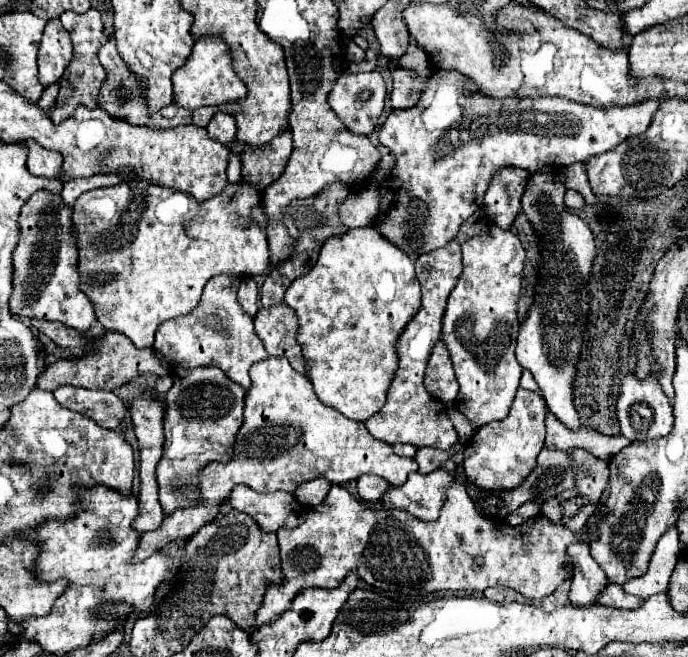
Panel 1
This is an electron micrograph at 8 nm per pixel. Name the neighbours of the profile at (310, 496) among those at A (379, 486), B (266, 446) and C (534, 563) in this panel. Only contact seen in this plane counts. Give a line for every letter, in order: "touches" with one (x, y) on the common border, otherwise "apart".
A: apart
B: touches (311, 479)
C: touches (323, 499)

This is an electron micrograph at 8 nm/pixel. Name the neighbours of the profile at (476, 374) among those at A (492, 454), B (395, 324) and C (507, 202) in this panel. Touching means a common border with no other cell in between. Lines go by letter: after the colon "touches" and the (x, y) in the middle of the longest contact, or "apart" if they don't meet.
A: touches (507, 413)
B: apart
C: touches (498, 225)

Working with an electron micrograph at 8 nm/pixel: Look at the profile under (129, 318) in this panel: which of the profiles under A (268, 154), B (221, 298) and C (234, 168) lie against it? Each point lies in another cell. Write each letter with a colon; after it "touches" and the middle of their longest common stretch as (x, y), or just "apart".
A: touches (252, 186)
B: touches (197, 303)
C: touches (236, 182)

